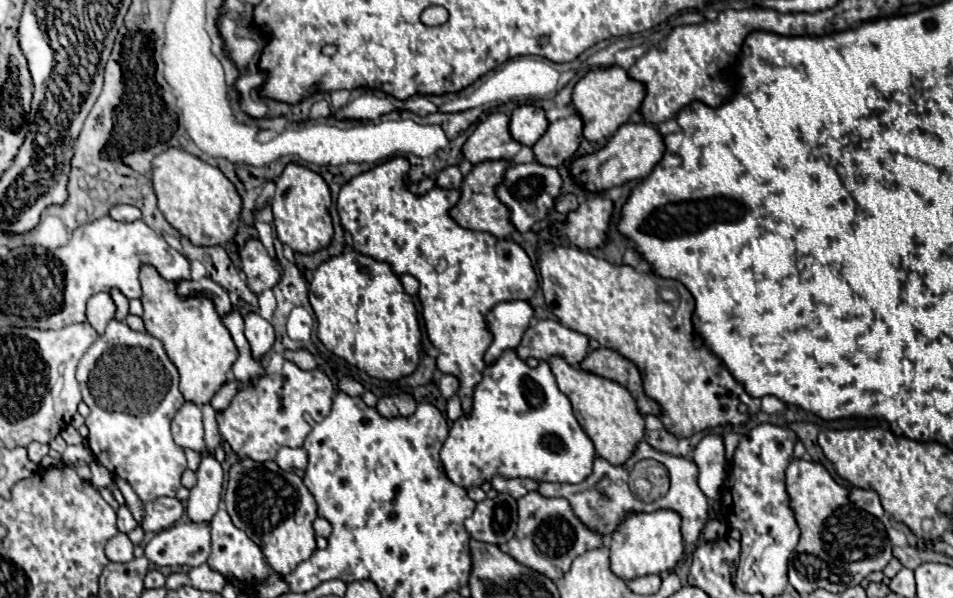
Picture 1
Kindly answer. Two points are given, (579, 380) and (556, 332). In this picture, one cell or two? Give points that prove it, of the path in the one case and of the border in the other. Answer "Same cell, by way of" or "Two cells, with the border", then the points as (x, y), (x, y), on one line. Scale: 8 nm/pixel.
Two cells, with the border (549, 362), (549, 360), (551, 360), (553, 356), (562, 356), (570, 365), (572, 365), (573, 368), (579, 368)

